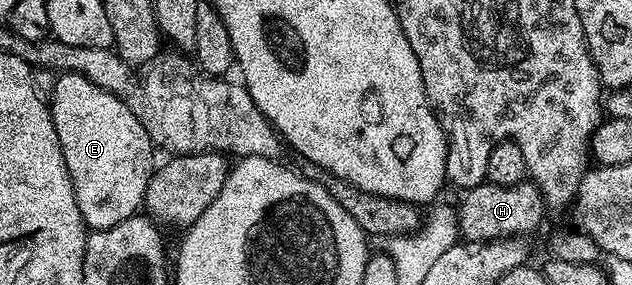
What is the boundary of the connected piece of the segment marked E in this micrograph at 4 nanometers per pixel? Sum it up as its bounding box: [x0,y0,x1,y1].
[48,73,156,230]

